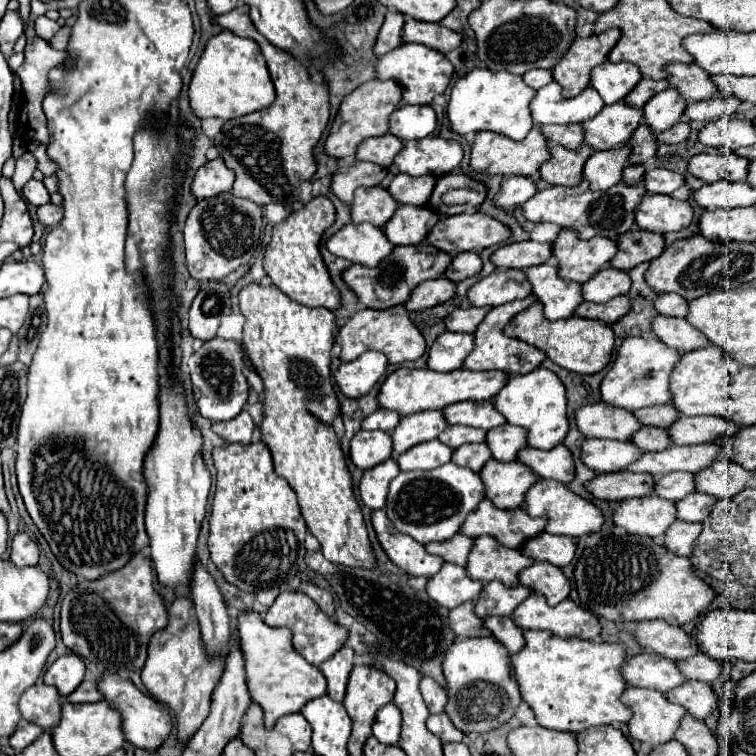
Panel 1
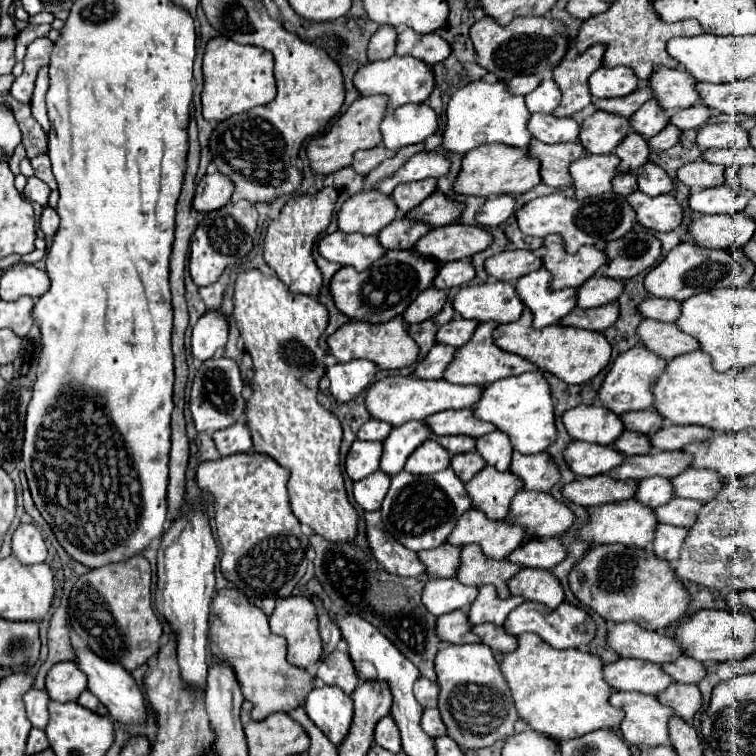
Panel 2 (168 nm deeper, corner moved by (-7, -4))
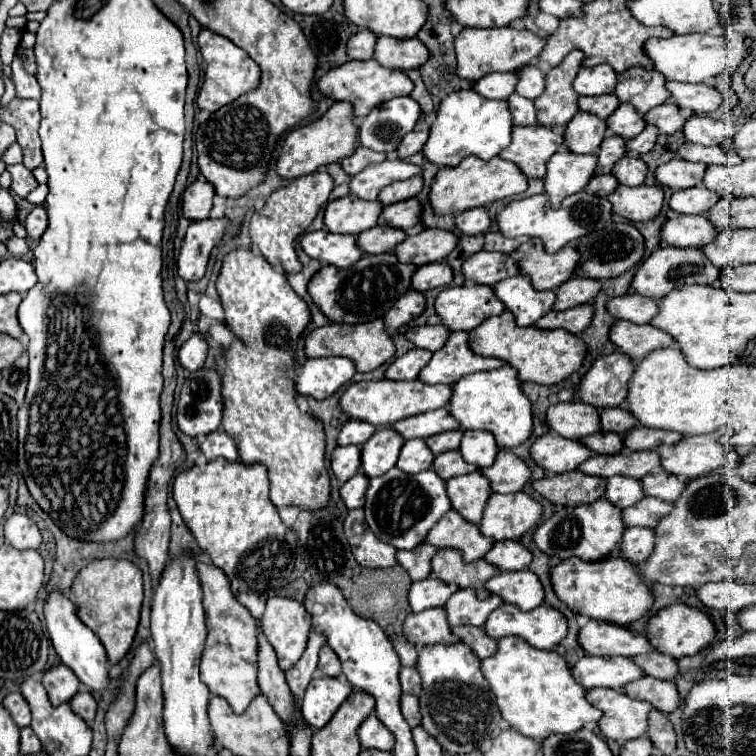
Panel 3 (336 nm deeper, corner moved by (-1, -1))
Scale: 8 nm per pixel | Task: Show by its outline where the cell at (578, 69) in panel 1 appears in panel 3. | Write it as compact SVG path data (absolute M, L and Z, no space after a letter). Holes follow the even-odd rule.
M572 51L564 61L546 73L546 89L534 99L536 117L544 127L566 125L578 113L578 95L572 89L572 81L582 67L582 53Z

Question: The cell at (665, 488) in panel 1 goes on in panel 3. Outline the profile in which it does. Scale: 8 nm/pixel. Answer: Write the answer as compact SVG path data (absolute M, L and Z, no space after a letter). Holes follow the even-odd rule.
M614 475L606 479L606 491L604 497L618 509L626 509L634 503L638 503L644 493L642 493L642 485L638 479L630 479L630 477L622 477L622 475Z

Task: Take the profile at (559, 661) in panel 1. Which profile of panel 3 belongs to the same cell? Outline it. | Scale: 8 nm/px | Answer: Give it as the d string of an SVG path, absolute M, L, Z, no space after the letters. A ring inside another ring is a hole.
M502 637L498 651L480 661L480 669L496 695L502 719L518 733L534 741L544 741L554 733L574 733L588 721L598 721L602 713L586 701L586 689L570 677L570 667L554 651L530 649L524 639Z

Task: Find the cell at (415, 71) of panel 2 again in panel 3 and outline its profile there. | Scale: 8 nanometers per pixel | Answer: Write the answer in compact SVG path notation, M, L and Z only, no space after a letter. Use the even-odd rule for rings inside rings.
M374 59L368 61L346 61L338 69L330 69L326 75L322 75L316 83L318 91L324 97L330 97L334 101L348 101L352 105L352 113L356 117L368 115L374 107L386 103L392 97L398 95L410 95L412 91L412 81L404 75L404 71L392 71L376 63Z

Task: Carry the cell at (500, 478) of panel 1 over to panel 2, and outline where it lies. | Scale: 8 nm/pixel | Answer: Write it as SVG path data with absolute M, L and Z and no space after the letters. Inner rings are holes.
M486 466L466 486L472 496L472 506L484 510L492 520L504 520L508 516L512 496L522 490L520 480L516 480L512 472L500 472L492 466Z

